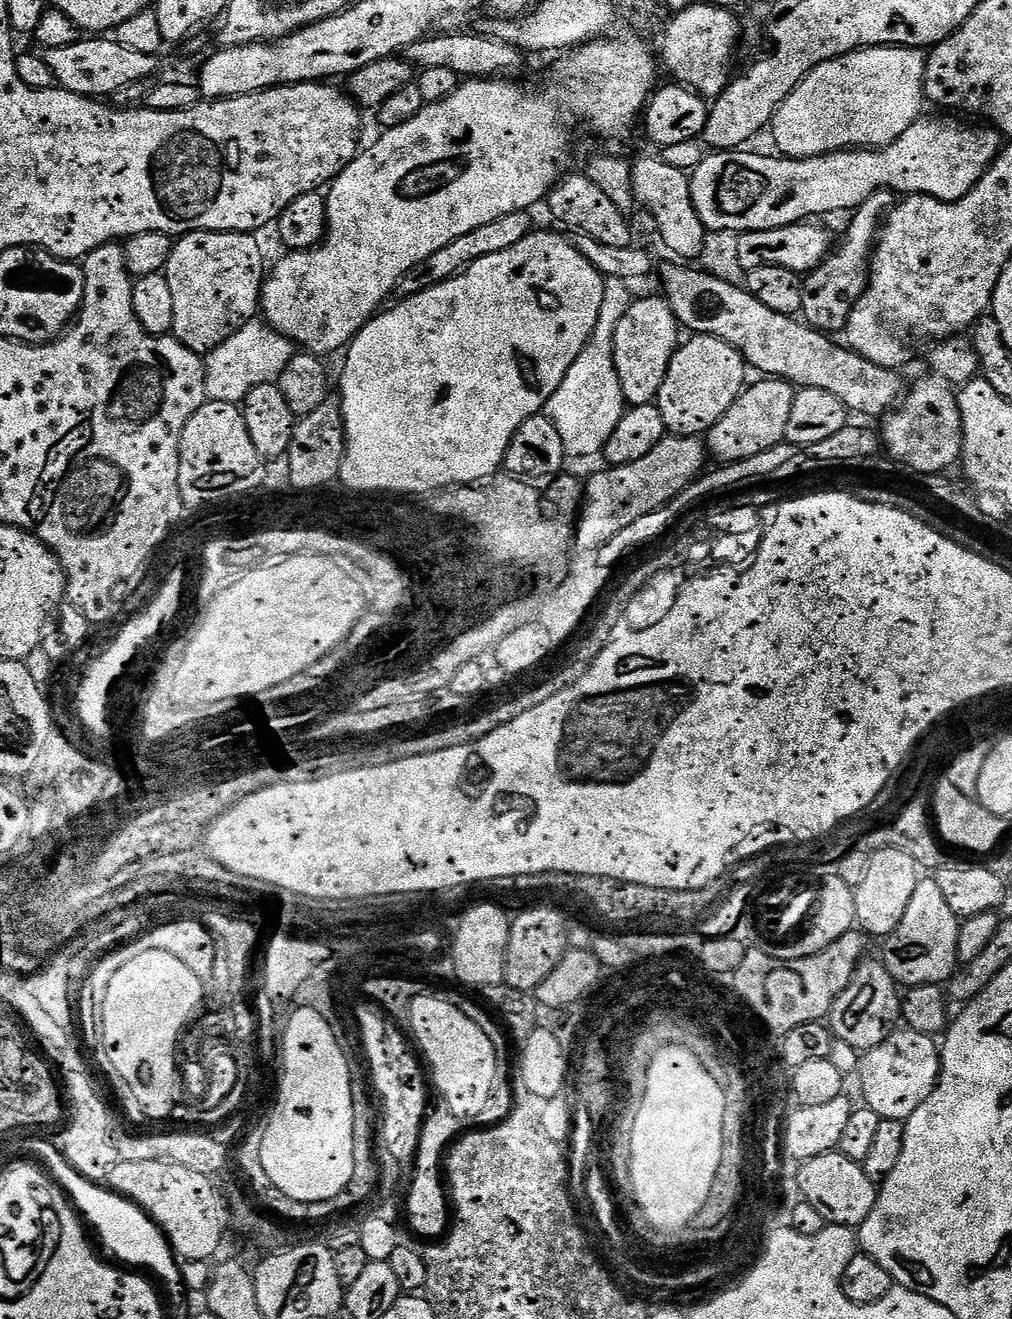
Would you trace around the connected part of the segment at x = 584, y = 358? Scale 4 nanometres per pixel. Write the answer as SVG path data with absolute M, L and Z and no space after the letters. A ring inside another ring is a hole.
M605 277L602 310L590 342L574 358L574 366L566 370L562 386L554 390L546 405L546 414L554 422L562 438L565 457L596 456L607 449L610 436L618 430L618 422L626 411L622 386L618 382L618 370L614 366L614 331L632 304L629 283L620 278Z

